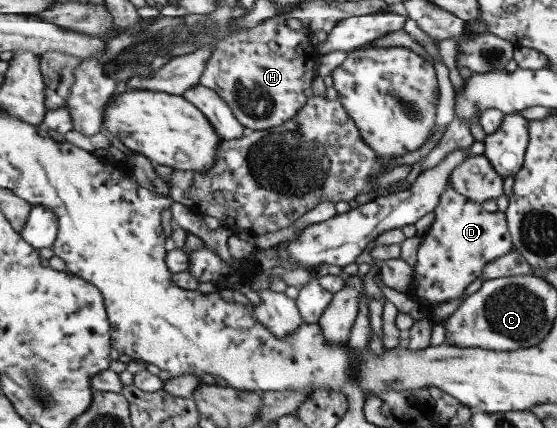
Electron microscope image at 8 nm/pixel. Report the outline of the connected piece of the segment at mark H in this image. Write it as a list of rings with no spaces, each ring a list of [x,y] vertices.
[[[272,17],[256,27],[243,29],[240,33],[221,41],[212,51],[213,54],[206,62],[200,84],[217,91],[229,107],[232,107],[237,119],[248,131],[279,127],[297,117],[309,102],[309,98],[313,97],[313,79],[317,76],[317,67],[322,54],[317,46],[311,45],[310,33],[305,27],[298,31],[291,29],[287,25],[286,17]]]

